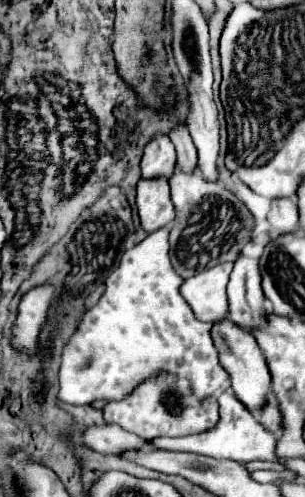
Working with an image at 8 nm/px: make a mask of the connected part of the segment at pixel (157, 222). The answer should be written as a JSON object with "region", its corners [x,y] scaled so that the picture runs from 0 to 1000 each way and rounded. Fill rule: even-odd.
{"region":[[[538,360],[459,364],[446,392],[459,453],[479,469],[505,469],[570,441],[570,412],[557,404],[557,376]]]}

